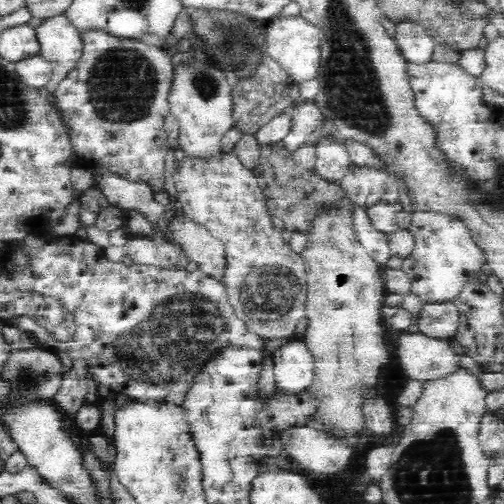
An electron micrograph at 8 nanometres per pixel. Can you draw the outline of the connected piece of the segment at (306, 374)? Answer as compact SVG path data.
M294 339L270 354L277 392L283 396L300 396L314 376L311 352L299 339Z

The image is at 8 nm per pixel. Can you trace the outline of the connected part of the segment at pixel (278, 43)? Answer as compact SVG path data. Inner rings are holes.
M301 15L278 16L266 24L264 32L266 50L265 52L280 66L287 74L291 82L297 84L304 80L316 78L321 64L320 34L316 26L310 25Z

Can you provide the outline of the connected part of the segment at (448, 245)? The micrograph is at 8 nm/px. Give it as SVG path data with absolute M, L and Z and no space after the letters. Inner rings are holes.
M434 209L414 210L407 228L414 239L414 248L401 269L407 274L411 292L417 294L425 304L453 302L458 298L466 282L478 278L482 268L488 264L486 253L478 245L472 229L466 225L458 213L434 211Z

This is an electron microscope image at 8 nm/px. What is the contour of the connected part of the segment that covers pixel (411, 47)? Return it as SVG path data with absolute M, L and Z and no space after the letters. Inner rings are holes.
M404 22L396 27L395 42L404 62L426 65L433 61L436 43L430 34L418 24Z

